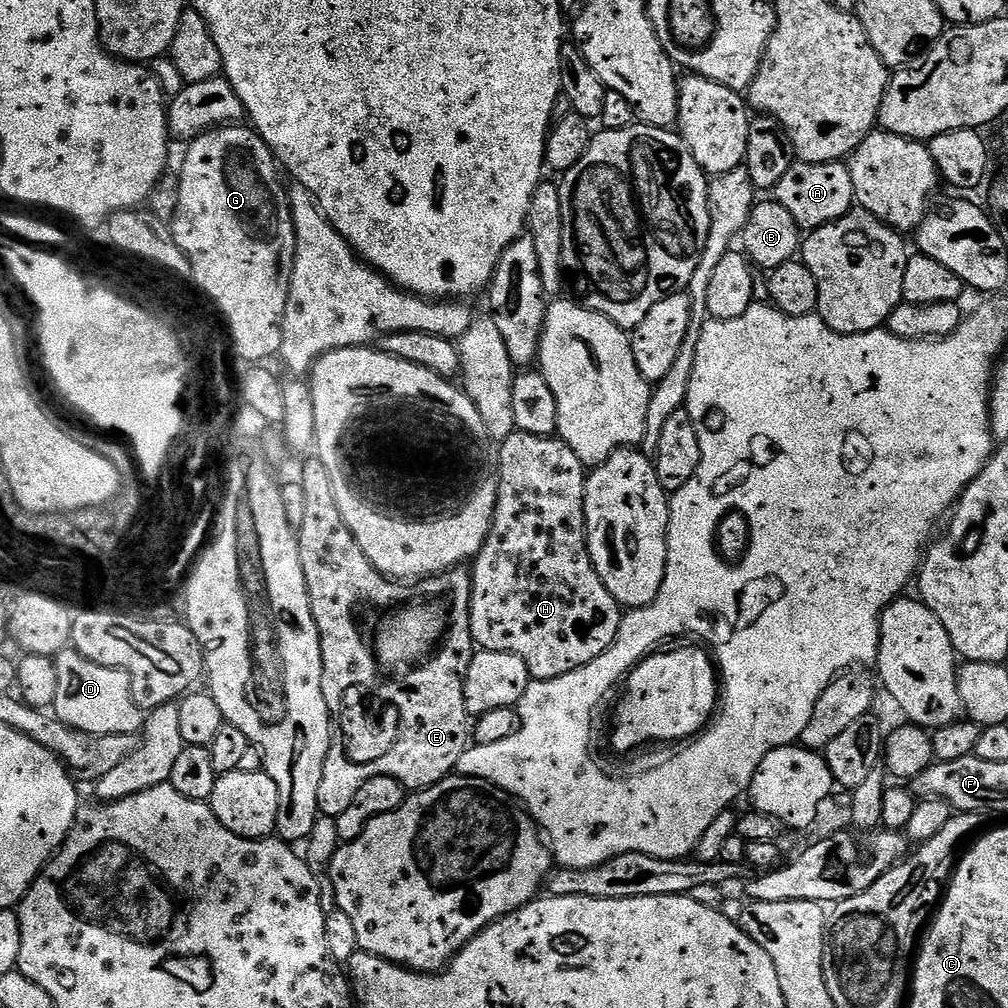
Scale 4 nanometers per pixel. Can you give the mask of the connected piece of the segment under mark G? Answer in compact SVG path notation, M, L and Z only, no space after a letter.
M225 124L219 128L212 128L204 132L198 139L187 145L188 153L180 164L178 171L178 202L176 203L176 214L170 221L170 231L174 242L186 254L190 266L196 267L196 276L208 292L212 292L219 300L224 311L228 312L231 319L233 331L236 332L235 340L230 343L244 362L268 362L271 356L275 357L282 346L282 330L280 323L286 310L286 298L288 297L288 280L292 276L292 263L296 253L296 239L294 238L294 226L292 225L292 211L288 208L288 197L285 185L280 185L281 173L278 171L278 161L268 148L268 143L260 137L255 130L240 124Z

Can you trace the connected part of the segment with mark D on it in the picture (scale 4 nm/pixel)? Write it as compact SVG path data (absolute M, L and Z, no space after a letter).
M71 646L62 649L54 659L58 670L58 694L54 711L58 719L93 738L139 733L142 727L142 710L134 702L127 674L117 668L90 662L90 658L82 658L82 654L78 654Z

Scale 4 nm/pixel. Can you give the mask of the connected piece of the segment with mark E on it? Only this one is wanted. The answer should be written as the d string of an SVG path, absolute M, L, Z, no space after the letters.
M318 458L311 459L305 462L304 469L300 472L300 496L304 499L304 505L300 508L300 524L298 520L298 550L302 558L302 574L306 574L306 594L310 594L310 614L314 614L314 626L318 626L318 642L322 650L322 694L326 698L326 706L328 710L338 710L336 704L344 700L340 698L342 690L356 684L356 680L358 682L370 680L374 672L374 678L378 678L374 682L384 684L386 694L390 694L392 700L398 700L402 710L402 734L398 746L384 760L374 762L370 766L356 766L360 760L354 760L350 756L348 734L342 720L332 720L339 754L338 756L329 754L324 763L322 782L318 785L318 813L335 818L350 807L354 794L358 794L358 790L362 790L362 786L370 782L370 778L389 776L397 780L406 790L419 790L445 780L456 772L458 758L462 758L464 751L470 747L470 717L466 710L464 679L466 670L470 670L470 662L476 656L478 645L470 630L472 573L467 567L457 566L446 576L448 600L452 603L452 608L450 607L448 612L448 626L438 645L438 651L427 657L419 666L405 671L403 673L405 676L397 684L386 682L373 645L369 641L367 644L363 634L360 633L360 624L356 621L356 604L362 603L363 600L370 600L374 604L388 604L391 600L399 598L401 585L378 571L370 562L370 558L362 554L362 546L358 546L350 526L344 520L342 510L334 498L334 490L330 490L330 474L326 474L326 466L322 466Z

